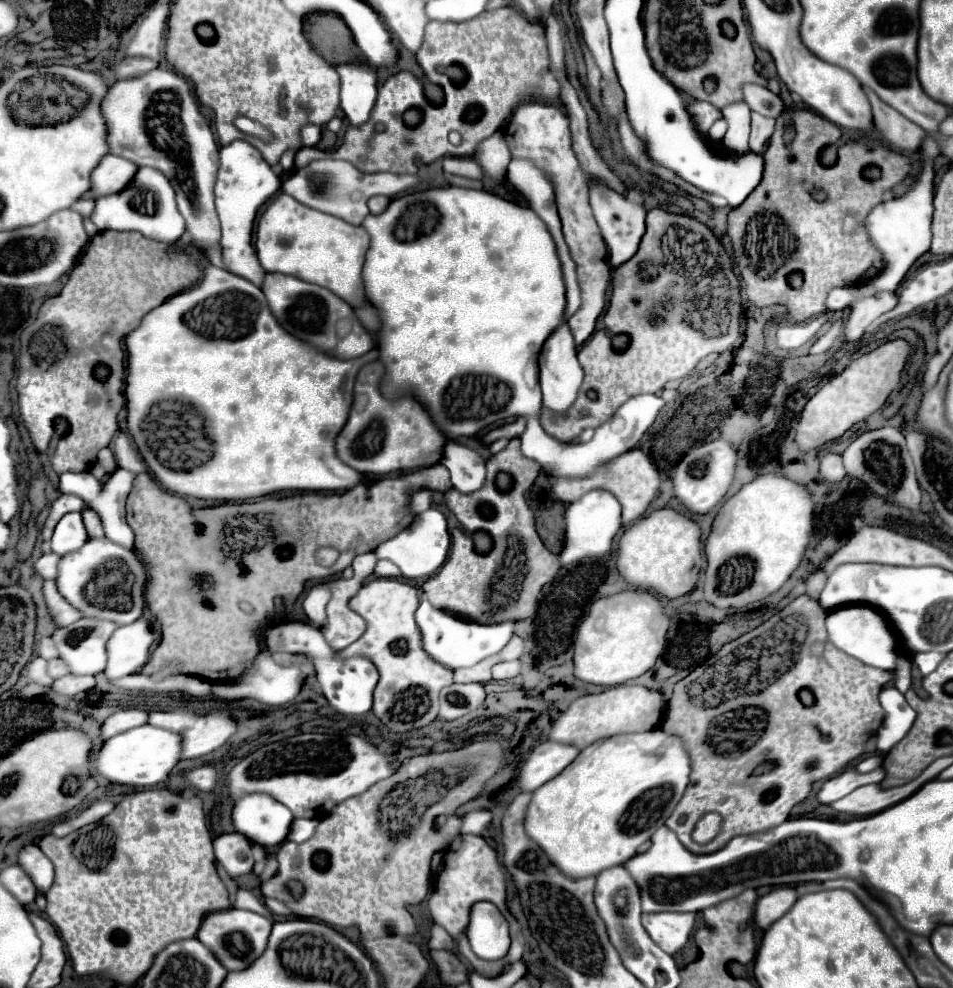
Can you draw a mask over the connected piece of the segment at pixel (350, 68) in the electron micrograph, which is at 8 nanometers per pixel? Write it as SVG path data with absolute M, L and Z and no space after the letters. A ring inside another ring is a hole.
M343 63L335 65L341 79L341 109L349 123L361 125L369 119L369 113L377 99L377 69L367 63Z

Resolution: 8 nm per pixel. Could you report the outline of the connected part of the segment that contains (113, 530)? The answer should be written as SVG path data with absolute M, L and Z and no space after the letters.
M113 473L109 475L103 483L101 483L101 489L99 489L99 481L89 477L89 475L73 475L75 481L73 481L73 487L67 487L67 481L65 481L65 475L61 475L61 485L59 485L59 491L61 493L71 493L71 495L77 495L85 501L85 505L89 509L93 509L101 523L103 523L103 529L105 529L105 537L125 549L133 549L133 531L131 527L127 525L125 521L125 499L131 491L131 483L133 483L133 475L127 475L127 473Z

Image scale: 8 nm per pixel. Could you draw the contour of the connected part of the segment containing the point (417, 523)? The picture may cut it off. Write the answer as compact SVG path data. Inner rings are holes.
M431 507L423 513L419 513L415 517L415 521L403 533L399 533L393 539L381 543L375 549L375 555L377 555L377 559L389 559L391 563L395 563L401 569L403 577L409 577L409 579L429 577L443 565L443 561L447 557L447 551L449 551L449 543L451 543L451 539L449 539L445 515Z

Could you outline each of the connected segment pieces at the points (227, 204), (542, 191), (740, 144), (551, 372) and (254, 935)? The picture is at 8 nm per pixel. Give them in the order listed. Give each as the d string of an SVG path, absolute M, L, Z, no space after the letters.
M233 141L221 147L221 167L215 184L215 207L221 221L221 247L223 247L223 261L227 271L249 279L253 285L261 285L265 277L265 269L257 258L252 245L253 221L263 203L267 203L273 193L281 187L279 177L271 171L265 163L261 153L247 141Z
M511 159L507 179L527 199L529 207L541 217L541 221L549 229L549 213L553 213L555 195L547 177L531 161Z
M737 101L737 103L723 107L721 113L723 113L723 119L729 125L725 139L723 139L723 145L733 153L745 153L749 149L747 139L749 139L751 111L747 109L747 105L743 101Z
M555 329L541 347L539 355L539 375L541 375L541 391L543 391L543 405L557 413L565 413L569 405L573 405L577 397L577 389L583 381L583 369L577 361L577 349L571 335L571 329Z
M227 909L227 911L215 911L205 917L197 931L197 939L213 951L217 961L227 969L227 971L241 971L249 967L267 947L267 939L271 933L271 921L253 913L253 911L243 911L243 909Z

